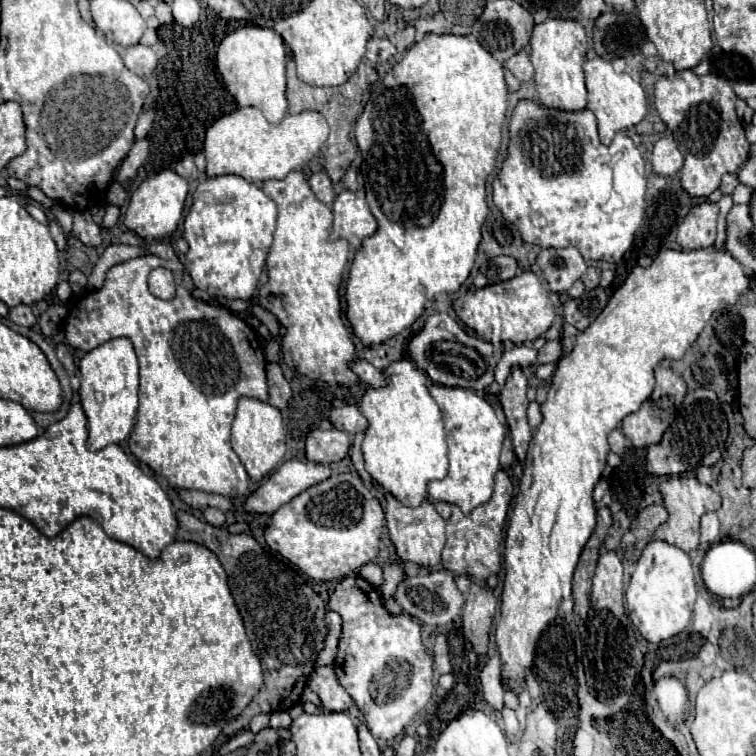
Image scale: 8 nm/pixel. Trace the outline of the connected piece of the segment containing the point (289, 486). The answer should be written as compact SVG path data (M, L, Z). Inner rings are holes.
M287 460L245 500L243 508L251 514L273 514L281 504L287 504L303 490L327 480L329 476L331 468L325 464Z

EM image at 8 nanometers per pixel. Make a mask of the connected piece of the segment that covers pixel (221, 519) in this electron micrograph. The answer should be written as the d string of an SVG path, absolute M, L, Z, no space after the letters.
M205 508L203 518L213 526L223 526L225 524L225 514L221 510L217 510L217 508Z

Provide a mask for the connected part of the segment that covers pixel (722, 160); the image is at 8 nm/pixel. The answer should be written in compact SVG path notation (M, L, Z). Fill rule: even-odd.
M691 70L677 72L675 78L661 78L655 84L655 108L659 98L667 98L671 108L683 110L681 122L669 124L675 136L681 154L685 156L685 164L681 168L681 184L689 192L689 196L709 196L719 188L721 176L725 172L735 172L739 164L743 164L749 156L749 142L745 140L745 130L741 120L735 114L735 92L725 78L715 74L695 76Z

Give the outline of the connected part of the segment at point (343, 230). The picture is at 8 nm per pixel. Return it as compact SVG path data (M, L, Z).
M343 190L333 202L333 236L345 238L353 248L361 248L363 238L375 234L375 230L377 230L377 220L369 212L367 202L357 198L351 190Z

